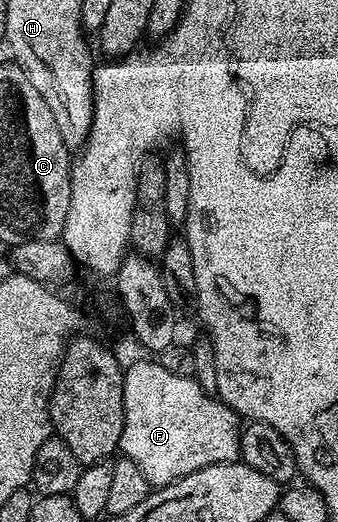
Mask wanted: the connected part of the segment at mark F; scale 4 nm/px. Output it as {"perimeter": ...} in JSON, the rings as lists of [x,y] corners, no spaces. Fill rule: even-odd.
{"perimeter":[[[156,360],[137,361],[124,375],[125,418],[119,449],[147,475],[150,486],[169,485],[203,467],[240,458],[242,426],[237,414],[214,394],[205,393],[196,379],[171,375]]]}

